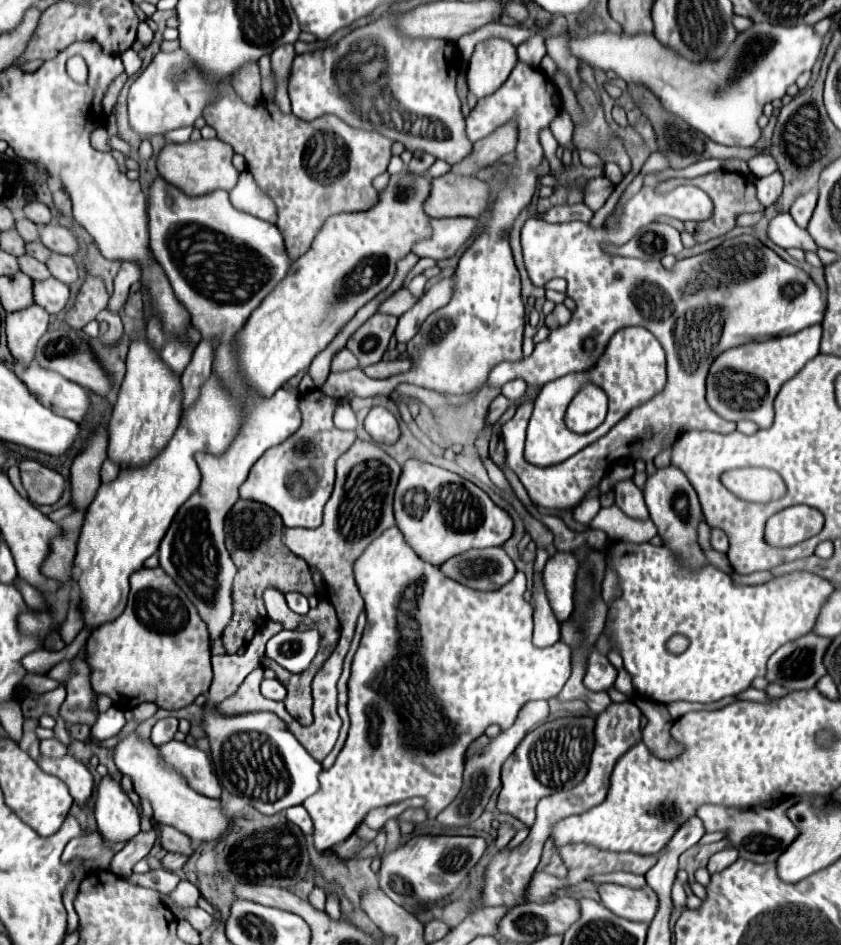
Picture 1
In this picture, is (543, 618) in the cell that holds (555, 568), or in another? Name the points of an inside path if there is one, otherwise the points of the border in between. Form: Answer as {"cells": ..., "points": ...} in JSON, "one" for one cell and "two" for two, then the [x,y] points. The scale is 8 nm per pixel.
{"cells":"two","points":[[540,578],[542,579],[545,595],[547,601],[549,602],[551,611],[554,613],[556,620],[558,620],[558,622],[561,623]]}

